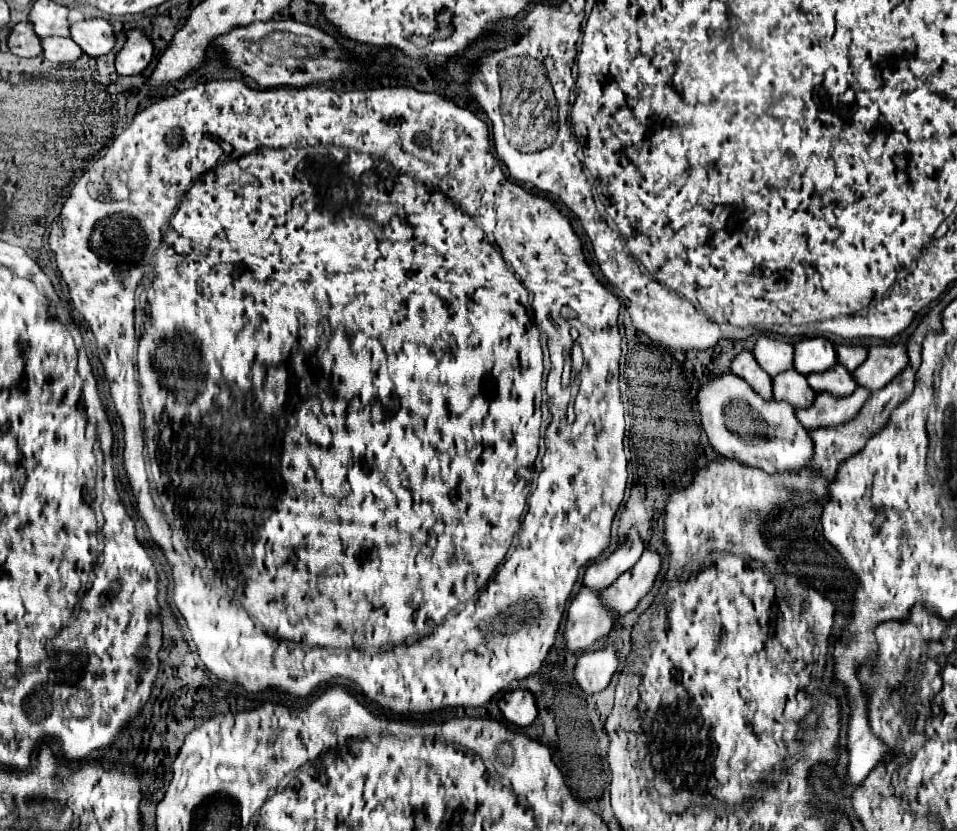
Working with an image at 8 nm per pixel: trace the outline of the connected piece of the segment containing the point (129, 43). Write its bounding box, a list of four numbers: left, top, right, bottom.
[115,29,153,75]

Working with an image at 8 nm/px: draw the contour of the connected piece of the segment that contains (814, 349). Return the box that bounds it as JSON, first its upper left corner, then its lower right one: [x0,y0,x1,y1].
[793,339,835,373]

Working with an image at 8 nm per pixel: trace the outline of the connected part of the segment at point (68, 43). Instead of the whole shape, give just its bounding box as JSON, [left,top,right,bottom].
[41,37,83,63]

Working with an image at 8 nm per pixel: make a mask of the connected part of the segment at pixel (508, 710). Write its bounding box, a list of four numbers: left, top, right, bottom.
[499,689,537,727]

